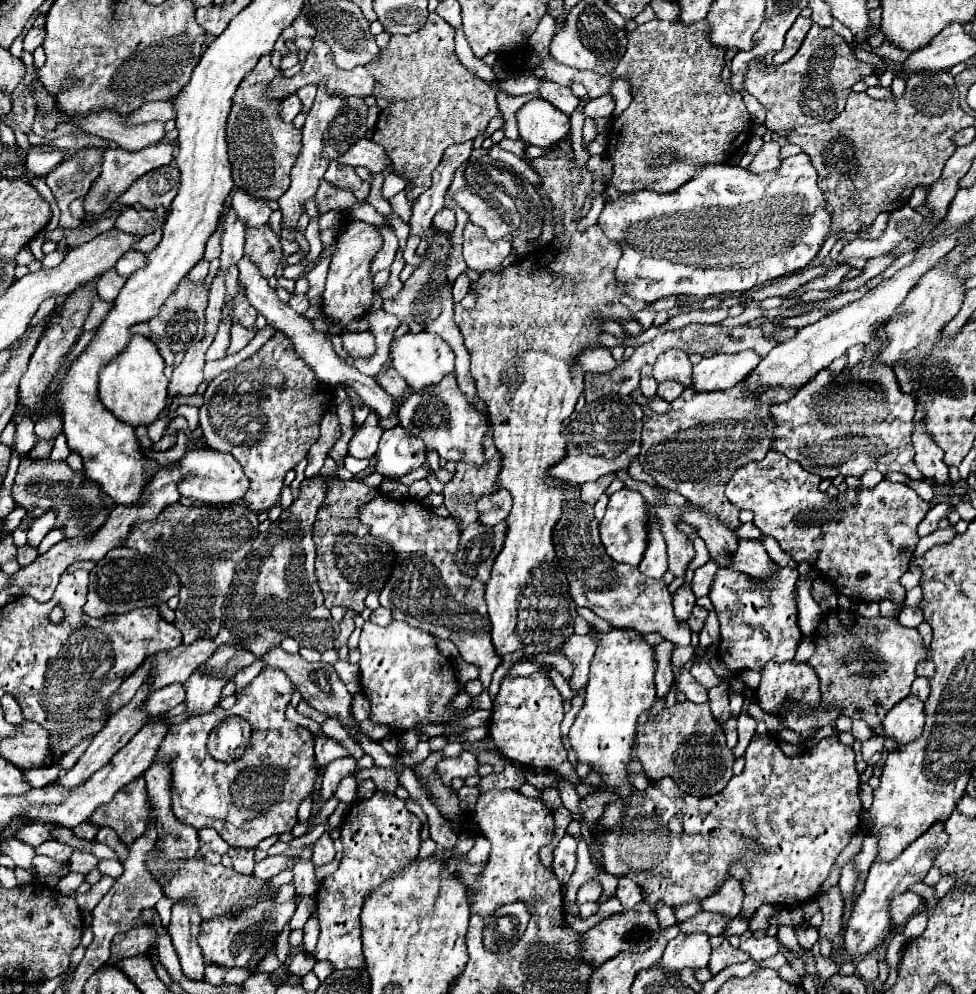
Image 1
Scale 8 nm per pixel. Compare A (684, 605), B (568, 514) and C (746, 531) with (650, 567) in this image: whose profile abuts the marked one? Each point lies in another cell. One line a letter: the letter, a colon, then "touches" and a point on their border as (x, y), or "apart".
A: apart
B: touches (645, 574)
C: apart

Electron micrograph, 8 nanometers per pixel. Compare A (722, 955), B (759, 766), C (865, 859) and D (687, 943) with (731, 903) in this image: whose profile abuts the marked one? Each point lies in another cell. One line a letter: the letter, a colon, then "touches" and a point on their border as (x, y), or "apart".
A: apart
B: touches (716, 889)
C: apart
D: apart

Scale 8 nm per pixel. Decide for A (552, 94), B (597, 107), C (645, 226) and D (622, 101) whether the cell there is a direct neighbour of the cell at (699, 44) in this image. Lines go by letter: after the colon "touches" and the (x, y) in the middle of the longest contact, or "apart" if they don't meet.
A: touches (557, 82)
B: touches (599, 96)
C: touches (681, 185)
D: touches (629, 92)

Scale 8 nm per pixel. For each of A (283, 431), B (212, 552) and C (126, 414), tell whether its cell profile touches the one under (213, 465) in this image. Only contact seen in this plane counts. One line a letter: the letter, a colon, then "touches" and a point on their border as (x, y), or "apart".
A: touches (237, 462)
B: touches (218, 504)
C: apart

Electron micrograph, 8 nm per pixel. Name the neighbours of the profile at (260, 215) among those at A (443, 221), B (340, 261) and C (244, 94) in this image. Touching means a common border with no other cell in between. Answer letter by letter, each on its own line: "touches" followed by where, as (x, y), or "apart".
A: apart
B: apart
C: touches (249, 193)

